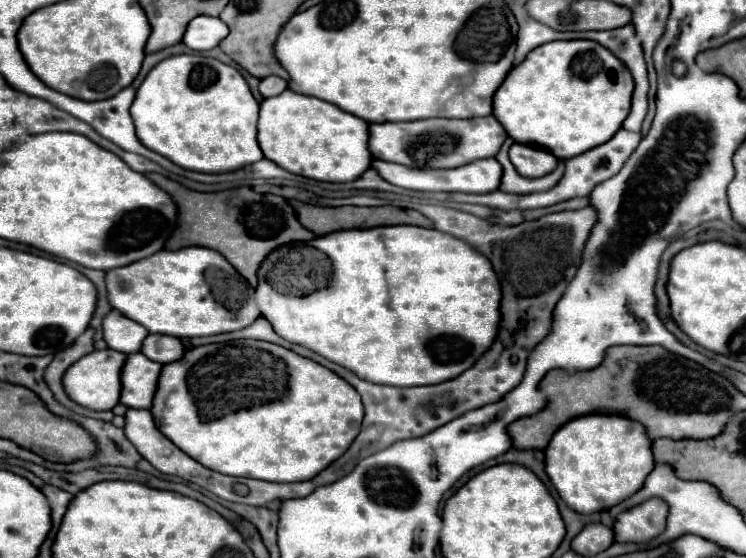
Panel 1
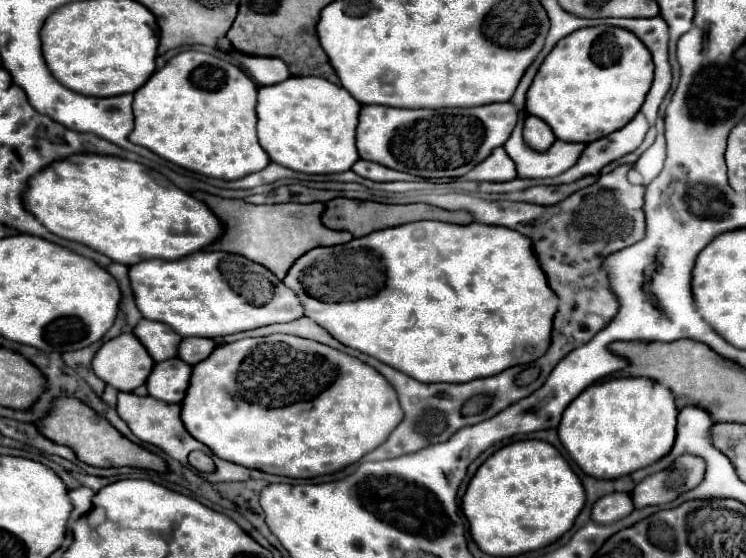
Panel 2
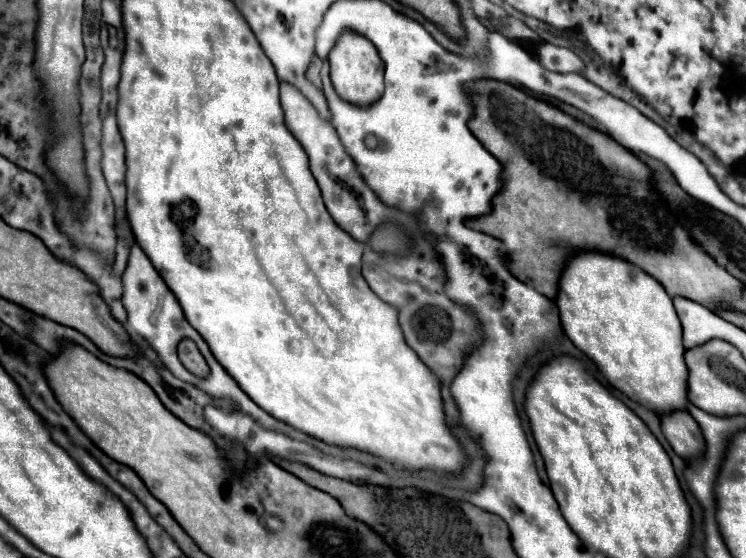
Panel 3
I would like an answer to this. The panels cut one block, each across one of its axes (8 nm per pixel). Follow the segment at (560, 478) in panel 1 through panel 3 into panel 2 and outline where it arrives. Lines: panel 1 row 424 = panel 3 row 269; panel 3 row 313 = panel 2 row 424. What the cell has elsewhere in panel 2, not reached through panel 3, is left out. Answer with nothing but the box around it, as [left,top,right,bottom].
[558,378,676,480]

